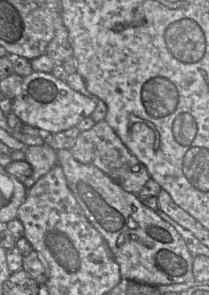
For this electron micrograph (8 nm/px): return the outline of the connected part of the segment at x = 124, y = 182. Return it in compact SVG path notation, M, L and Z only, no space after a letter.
M106 120L99 121L91 129L80 132L70 152L77 161L97 167L125 191L135 195L150 179L146 167L129 151Z

